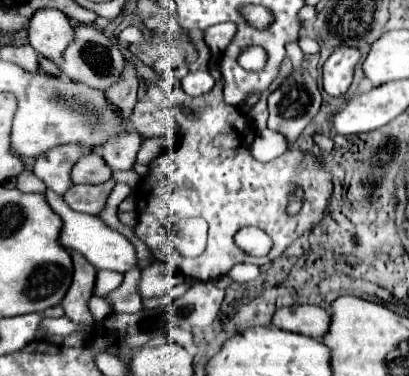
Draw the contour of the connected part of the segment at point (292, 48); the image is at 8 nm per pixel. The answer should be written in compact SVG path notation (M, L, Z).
M290 42L286 45L286 53L294 68L299 68L304 60L304 53L297 42Z

